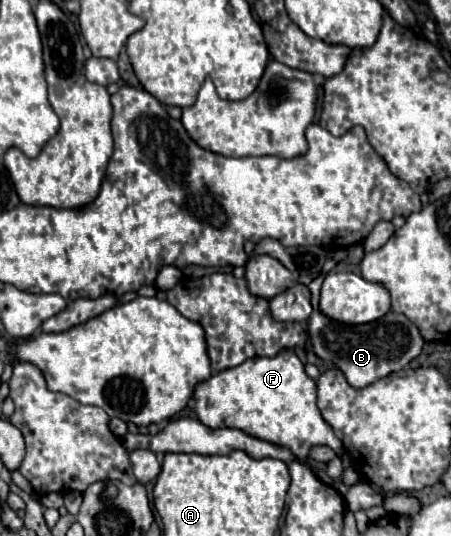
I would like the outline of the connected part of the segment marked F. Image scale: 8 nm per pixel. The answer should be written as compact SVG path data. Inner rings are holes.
M284 349L284 351L282 351L282 353L278 353L278 355L276 355L276 357L272 357L272 359L270 359L270 357L254 357L254 359L248 359L248 361L244 361L244 363L242 363L242 365L238 365L238 367L230 367L230 369L224 369L224 371L218 371L218 373L214 373L214 375L212 375L212 377L208 377L208 379L206 379L206 381L200 381L200 383L198 383L198 385L196 385L196 389L194 389L194 395L192 395L192 399L194 399L194 413L196 413L196 417L198 417L198 419L200 419L200 421L202 421L202 423L204 423L204 425L208 425L208 427L232 427L232 429L240 429L240 431L244 431L244 433L248 433L248 435L252 435L252 437L258 437L258 439L262 439L262 441L268 441L268 443L274 443L274 445L280 445L280 447L286 447L286 449L290 449L290 451L292 451L292 453L294 453L294 455L296 455L296 457L298 457L298 459L300 459L300 461L302 461L302 462L303 462L303 463L306 463L306 464L309 464L309 467L310 467L310 468L311 468L311 469L312 469L312 470L313 470L313 471L314 471L314 472L315 472L315 474L316 474L316 475L317 475L317 476L318 476L318 477L319 477L319 478L320 478L320 479L321 479L321 480L322 480L322 481L323 481L323 482L324 482L324 483L326 483L326 484L328 484L328 485L331 485L331 484L329 484L329 482L326 482L326 476L321 476L321 470L319 470L319 468L315 468L315 467L313 467L313 466L312 466L312 465L311 465L311 464L310 464L310 463L309 463L309 459L308 459L308 455L309 455L309 451L310 451L310 447L314 447L314 445L328 445L328 447L330 447L330 449L334 449L334 451L336 451L336 453L338 453L338 455L342 455L342 453L344 453L344 447L342 447L342 443L340 443L340 441L338 441L338 437L336 437L336 435L334 435L334 431L332 431L332 429L330 429L330 425L328 425L328 423L326 423L326 421L324 421L324 419L322 419L322 415L320 415L320 411L318 411L318 407L316 407L316 383L314 383L314 381L312 381L312 379L310 379L310 377L308 377L308 375L306 375L306 371L304 371L304 365L302 365L302 361L300 361L300 359L298 359L298 357L296 357L296 353L294 353L294 351L292 351L292 349L290 349L290 351L288 351L288 349Z

